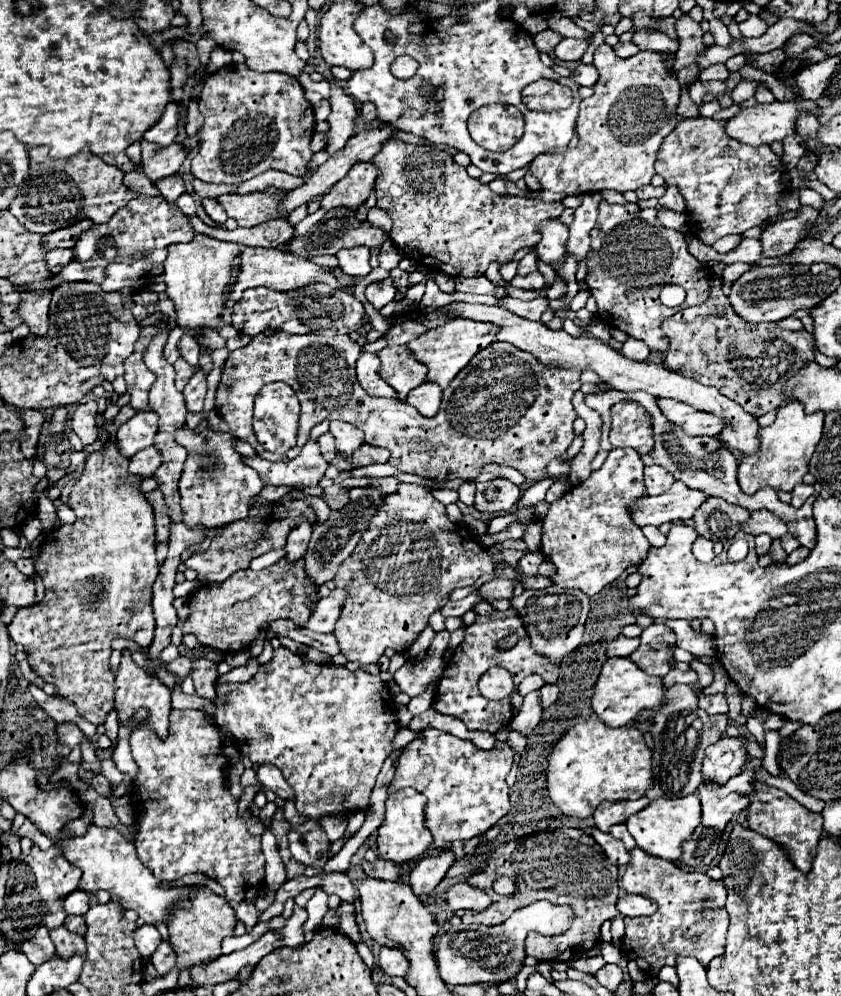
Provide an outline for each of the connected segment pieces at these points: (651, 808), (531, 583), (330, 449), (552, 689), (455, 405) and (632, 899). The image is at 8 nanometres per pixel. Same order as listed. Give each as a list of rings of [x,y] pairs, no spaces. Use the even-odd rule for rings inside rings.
[[[687,795],[679,799],[655,799],[651,801],[643,811],[631,815],[627,819],[627,829],[631,837],[635,839],[637,847],[641,847],[645,853],[669,861],[677,861],[677,855],[681,853],[681,843],[689,839],[689,833],[699,825],[701,821],[701,803],[697,795]]]
[[[535,575],[535,577],[527,577],[525,585],[527,585],[527,589],[547,589],[551,585],[551,579],[543,577],[543,575]]]
[[[323,433],[317,441],[321,445],[321,455],[331,463],[333,457],[335,457],[335,441],[333,441],[333,435],[331,433]]]
[[[545,685],[545,687],[541,687],[541,689],[539,689],[539,693],[541,693],[543,707],[549,707],[549,705],[551,705],[551,703],[555,703],[555,701],[557,701],[557,697],[559,697],[559,689],[557,689],[555,685]]]
[[[277,331],[273,335],[257,335],[251,339],[247,347],[241,347],[237,351],[229,353],[229,359],[223,365],[223,375],[217,387],[217,413],[229,423],[231,431],[237,433],[239,439],[253,445],[257,453],[261,453],[263,459],[271,461],[291,461],[299,455],[301,447],[309,439],[309,431],[321,423],[323,419],[339,419],[353,423],[365,433],[365,443],[385,447],[391,451],[389,463],[397,467],[403,473],[435,479],[435,481],[447,481],[447,479],[463,479],[473,481],[481,475],[483,465],[497,463],[507,465],[517,471],[521,471],[527,479],[539,481],[547,477],[547,465],[549,461],[561,457],[567,447],[571,445],[575,433],[573,433],[573,421],[577,419],[577,413],[571,405],[571,397],[575,391],[581,389],[581,371],[579,369],[561,369],[555,365],[541,365],[537,357],[531,353],[525,353],[521,349],[515,349],[509,343],[493,343],[489,349],[477,353],[473,361],[461,373],[451,381],[451,385],[443,391],[443,403],[437,413],[437,417],[421,417],[417,409],[413,409],[407,403],[401,403],[397,399],[383,399],[383,397],[371,397],[365,393],[365,389],[359,385],[355,377],[355,361],[361,355],[361,345],[353,341],[349,335],[291,335]],[[271,381],[283,381],[293,387],[297,393],[297,399],[301,403],[301,415],[299,415],[299,431],[297,431],[297,445],[287,451],[285,455],[273,455],[263,449],[263,445],[257,441],[253,433],[253,399],[259,393],[259,389]]]
[[[623,895],[617,901],[617,909],[623,917],[643,917],[643,915],[651,915],[655,905],[641,895]]]

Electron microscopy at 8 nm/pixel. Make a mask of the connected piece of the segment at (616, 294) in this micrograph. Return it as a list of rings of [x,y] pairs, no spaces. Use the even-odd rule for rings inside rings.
[[[607,201],[599,203],[599,217],[597,225],[591,231],[591,251],[587,253],[587,279],[585,279],[591,295],[597,301],[599,317],[609,327],[621,329],[633,339],[641,339],[649,345],[651,351],[665,353],[669,349],[669,339],[661,329],[663,319],[671,317],[673,313],[701,305],[709,297],[709,269],[703,267],[689,251],[683,233],[675,229],[667,229],[657,221],[657,209],[641,209],[639,213],[629,213],[623,205],[611,205]],[[663,285],[681,285],[687,291],[687,299],[683,305],[669,309],[659,301],[659,293]]]

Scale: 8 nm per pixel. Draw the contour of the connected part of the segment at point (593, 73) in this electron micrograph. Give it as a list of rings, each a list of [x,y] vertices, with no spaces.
[[[581,63],[577,69],[575,69],[575,83],[577,85],[583,85],[583,87],[593,87],[597,83],[597,69],[593,65],[587,65],[587,63]]]

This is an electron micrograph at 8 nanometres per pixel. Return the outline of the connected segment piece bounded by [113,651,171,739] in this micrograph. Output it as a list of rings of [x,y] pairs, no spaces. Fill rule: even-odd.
[[[123,651],[123,659],[121,659],[121,665],[119,665],[119,671],[117,671],[117,677],[115,677],[115,705],[113,709],[117,711],[117,717],[119,717],[119,723],[129,727],[129,729],[135,729],[139,727],[141,723],[133,723],[133,715],[137,709],[147,709],[149,715],[145,719],[145,723],[159,735],[159,737],[167,737],[167,729],[169,729],[169,713],[171,713],[171,689],[167,685],[163,685],[157,677],[149,677],[147,673],[143,673],[143,667],[139,667],[129,651]]]

